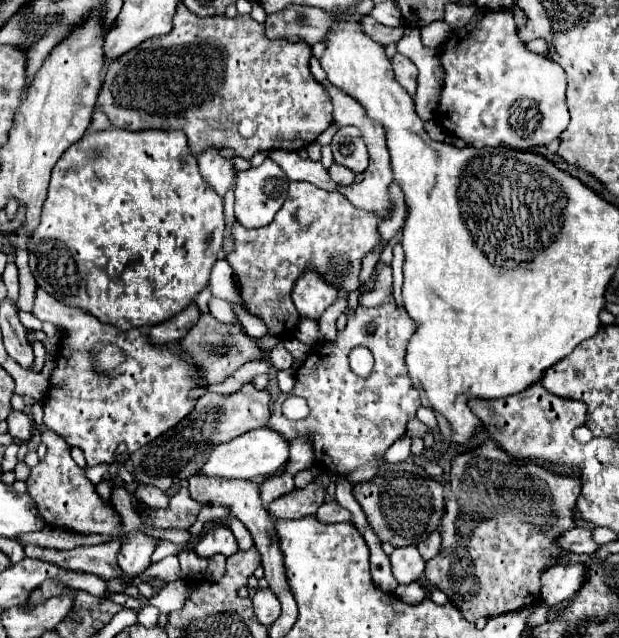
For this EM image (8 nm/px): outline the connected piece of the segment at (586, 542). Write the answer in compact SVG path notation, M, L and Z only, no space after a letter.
M571 528L563 532L555 540L555 544L565 552L575 552L575 554L593 554L599 548L599 544L595 544L595 540L591 538L589 528Z

